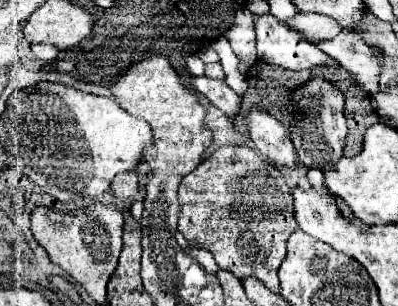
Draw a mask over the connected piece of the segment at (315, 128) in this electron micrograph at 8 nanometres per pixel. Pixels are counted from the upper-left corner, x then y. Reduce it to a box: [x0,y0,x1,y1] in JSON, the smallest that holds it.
[288,78,346,170]

